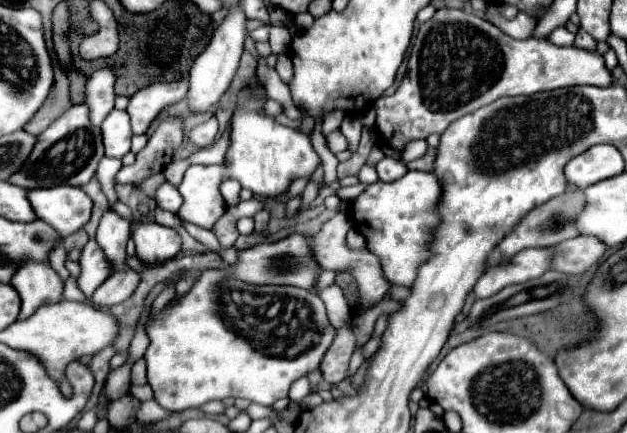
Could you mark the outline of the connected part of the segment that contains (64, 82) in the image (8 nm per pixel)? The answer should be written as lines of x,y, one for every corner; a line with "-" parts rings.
55,63
55,83
53,83
53,89
51,89
47,101
43,103
43,107
25,125
25,131
31,133
31,135
41,135
51,125
51,121
61,117
69,107
71,107
69,79
67,79
67,73

